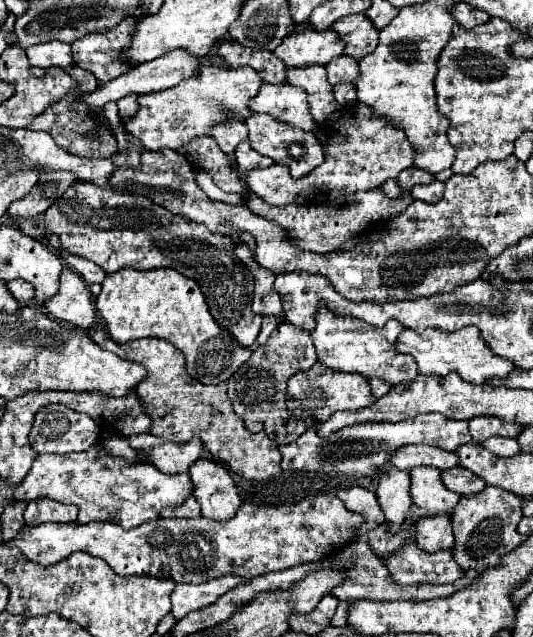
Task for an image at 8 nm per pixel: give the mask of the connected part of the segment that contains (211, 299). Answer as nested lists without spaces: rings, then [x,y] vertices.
[[[82,181],[70,185],[44,213],[44,219],[46,231],[58,237],[64,251],[100,265],[106,273],[120,271],[122,267],[170,267],[184,277],[194,279],[200,285],[216,323],[228,329],[244,347],[254,345],[262,323],[262,317],[254,315],[250,309],[254,275],[240,259],[236,259],[236,245],[230,237],[210,233],[200,223],[172,215],[166,207],[156,205],[146,195],[102,191],[100,187]]]

